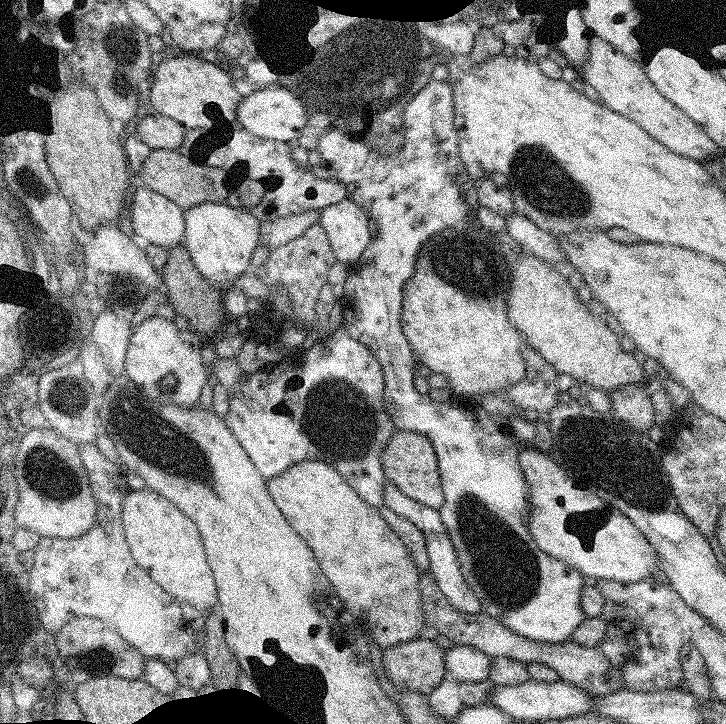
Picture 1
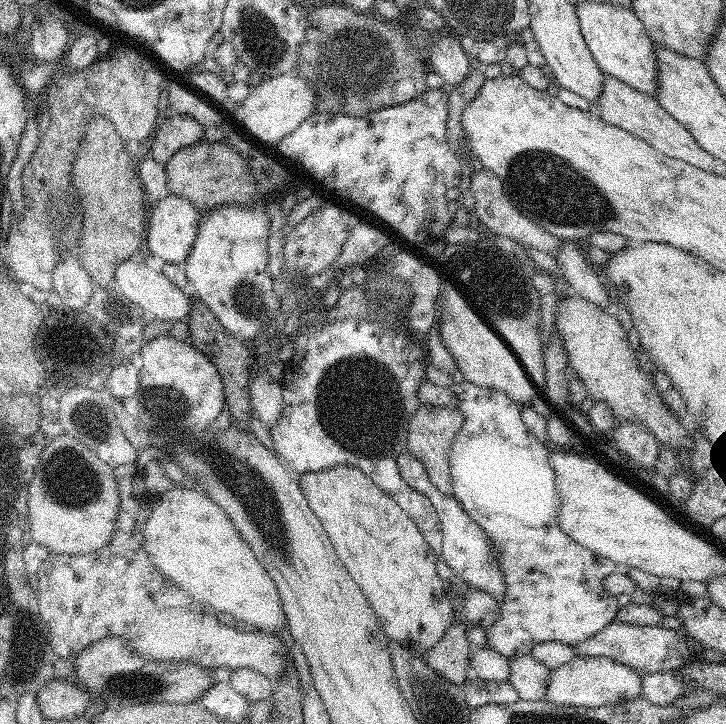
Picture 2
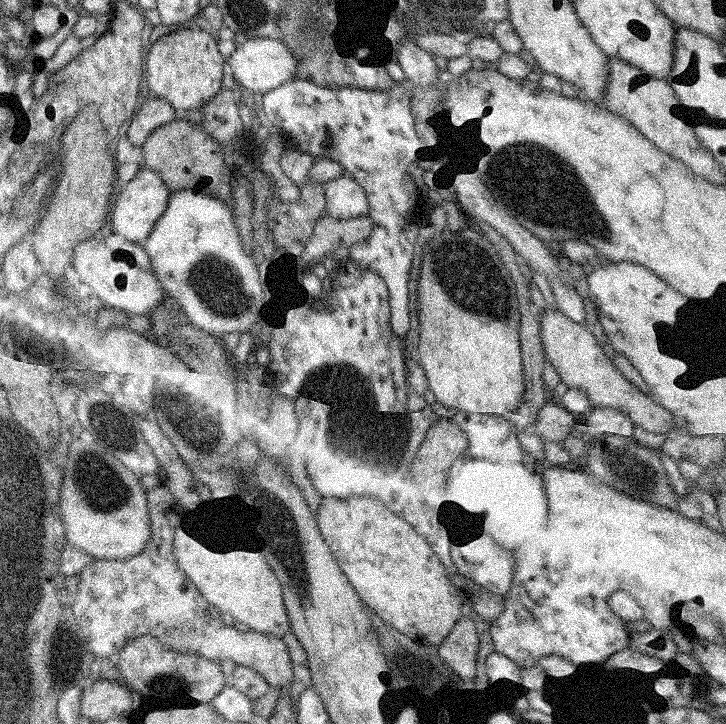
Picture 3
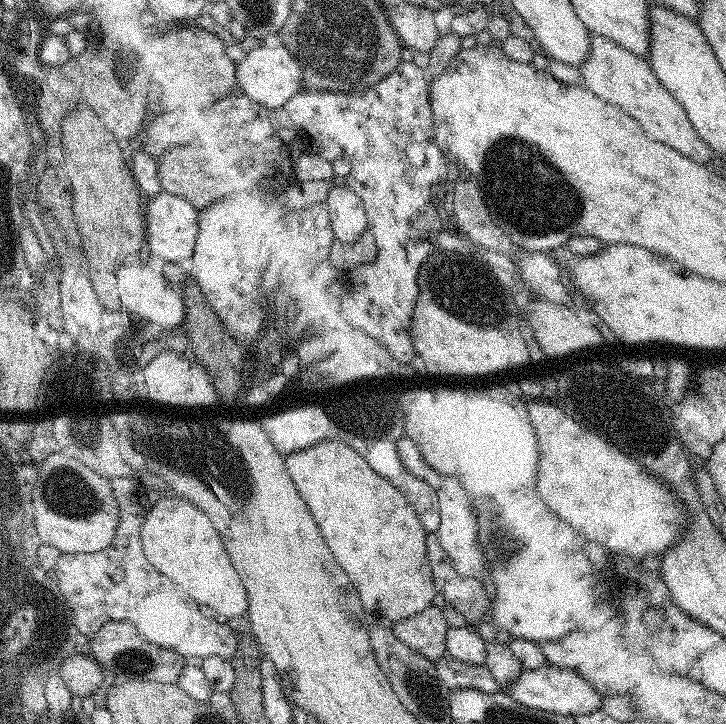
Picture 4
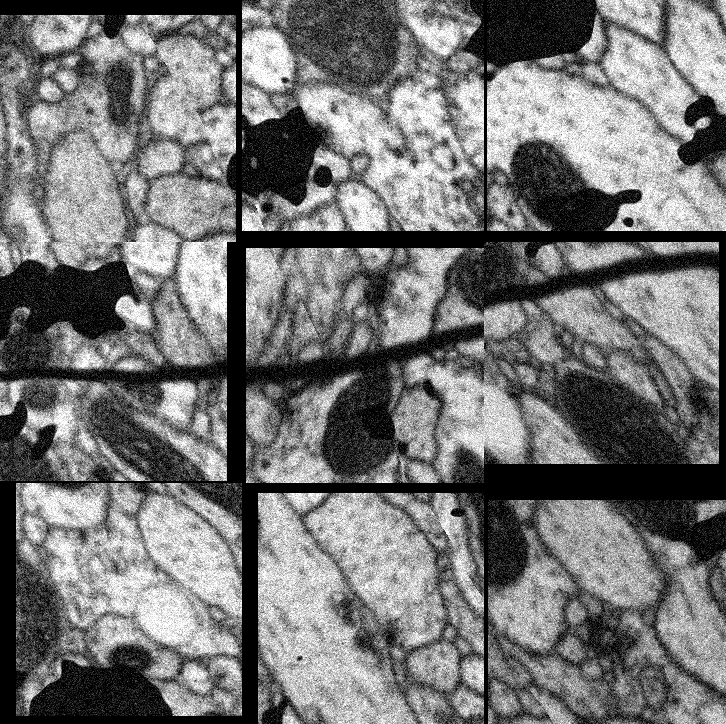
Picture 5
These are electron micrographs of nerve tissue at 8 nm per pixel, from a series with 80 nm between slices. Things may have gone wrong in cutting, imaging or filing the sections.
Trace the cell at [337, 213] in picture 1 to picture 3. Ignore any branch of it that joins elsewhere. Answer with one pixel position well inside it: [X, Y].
[345, 199]

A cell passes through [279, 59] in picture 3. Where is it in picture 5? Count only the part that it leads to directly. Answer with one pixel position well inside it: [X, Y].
[264, 56]

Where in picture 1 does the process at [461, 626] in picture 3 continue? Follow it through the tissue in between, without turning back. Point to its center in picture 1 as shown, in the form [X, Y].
[416, 666]

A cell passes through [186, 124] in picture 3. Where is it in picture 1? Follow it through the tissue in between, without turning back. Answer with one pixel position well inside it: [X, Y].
[187, 182]

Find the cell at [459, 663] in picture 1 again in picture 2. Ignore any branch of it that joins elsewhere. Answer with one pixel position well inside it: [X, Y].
[490, 667]

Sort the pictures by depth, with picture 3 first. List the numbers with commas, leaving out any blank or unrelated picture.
3, 2, 4, 5, 1

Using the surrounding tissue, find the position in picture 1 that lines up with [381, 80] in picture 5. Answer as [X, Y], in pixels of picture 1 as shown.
[396, 101]

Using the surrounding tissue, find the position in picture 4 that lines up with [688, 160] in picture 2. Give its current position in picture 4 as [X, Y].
[676, 148]

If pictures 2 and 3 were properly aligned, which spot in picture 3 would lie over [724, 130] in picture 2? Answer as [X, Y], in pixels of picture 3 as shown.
[723, 112]

